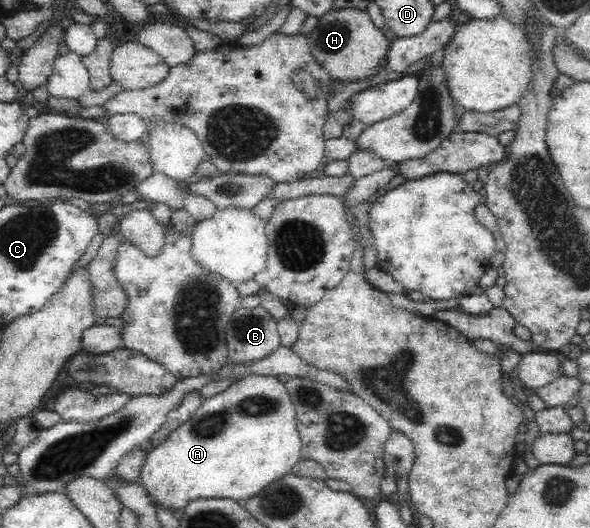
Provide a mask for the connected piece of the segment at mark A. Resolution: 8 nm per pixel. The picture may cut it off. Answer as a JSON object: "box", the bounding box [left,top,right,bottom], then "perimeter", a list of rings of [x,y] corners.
{"box":[140,374,302,510],"perimeter":[[[255,374],[250,377],[242,378],[241,381],[234,382],[225,391],[218,393],[215,397],[205,398],[197,412],[184,424],[174,429],[165,441],[159,442],[146,455],[145,461],[140,472],[140,483],[146,491],[149,492],[150,497],[161,503],[165,509],[180,509],[183,510],[189,501],[219,498],[231,499],[237,502],[244,502],[250,497],[257,495],[263,488],[275,481],[279,481],[283,477],[292,474],[294,465],[302,459],[302,443],[300,433],[297,429],[296,410],[292,405],[290,396],[287,393],[287,388],[284,381],[279,382],[275,377],[268,377],[268,375]]]}

